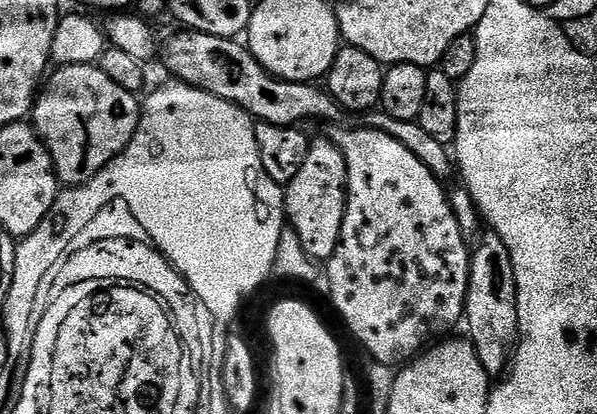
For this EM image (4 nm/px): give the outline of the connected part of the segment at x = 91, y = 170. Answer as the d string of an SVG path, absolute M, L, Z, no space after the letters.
M87 63L69 67L57 66L55 70L47 76L39 92L30 122L44 142L44 148L48 150L57 180L68 187L80 187L83 183L89 183L111 159L124 152L126 145L130 145L132 135L140 124L142 103L133 92L122 89L122 85L114 85L114 81L110 81L110 77L102 73L99 65Z

